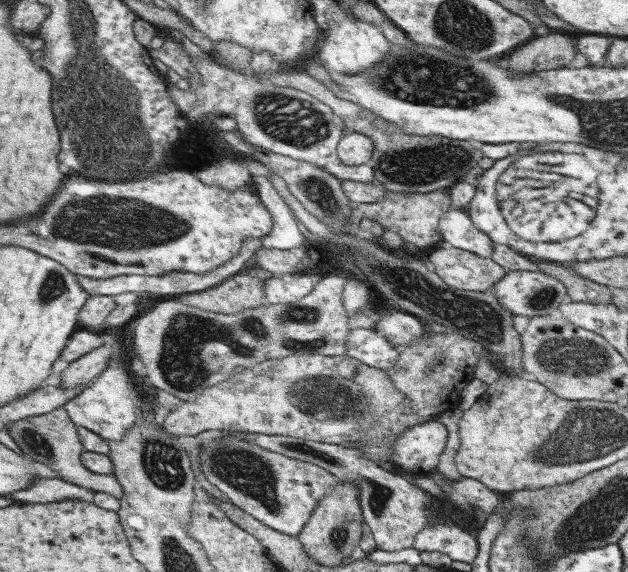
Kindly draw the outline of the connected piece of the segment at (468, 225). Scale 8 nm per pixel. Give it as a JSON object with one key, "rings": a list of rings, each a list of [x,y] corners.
{"rings":[[[450,206],[438,222],[438,232],[442,246],[460,248],[482,258],[492,256],[492,240],[470,222],[466,210],[456,210]]]}

